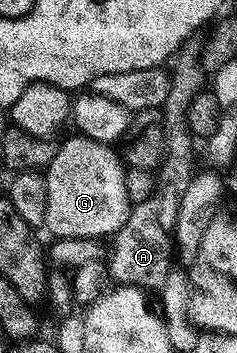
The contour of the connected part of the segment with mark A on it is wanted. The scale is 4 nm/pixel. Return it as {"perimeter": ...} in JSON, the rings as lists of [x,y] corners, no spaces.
{"perimeter":[[[189,38],[182,44],[171,60],[168,74],[169,92],[165,103],[159,108],[165,122],[165,156],[155,172],[155,193],[151,193],[147,201],[139,201],[130,206],[127,221],[112,236],[111,250],[107,255],[107,271],[112,282],[117,285],[132,285],[142,289],[160,288],[171,269],[169,258],[174,258],[175,255],[173,230],[177,224],[179,201],[183,197],[183,189],[187,189],[195,174],[195,137],[187,125],[187,109],[191,109],[191,101],[195,101],[199,92],[207,87],[207,76],[201,67],[201,43],[196,38]]]}

